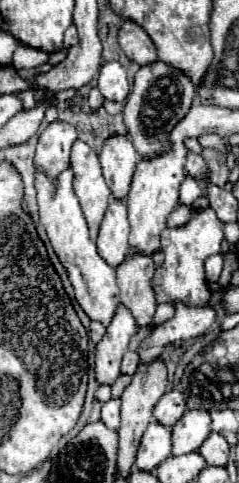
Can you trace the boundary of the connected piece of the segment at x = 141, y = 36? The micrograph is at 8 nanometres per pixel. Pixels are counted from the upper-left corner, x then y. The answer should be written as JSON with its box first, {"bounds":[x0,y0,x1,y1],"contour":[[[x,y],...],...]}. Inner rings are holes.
{"bounds":[118,20,156,64],"contour":[[[126,20],[118,32],[118,44],[122,52],[136,64],[150,64],[156,56],[156,46],[150,36],[132,20]]]}

